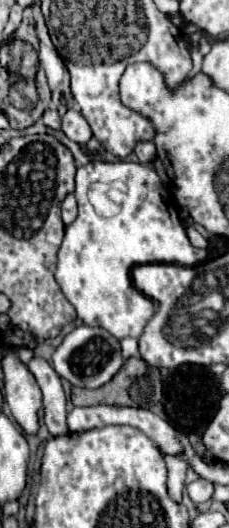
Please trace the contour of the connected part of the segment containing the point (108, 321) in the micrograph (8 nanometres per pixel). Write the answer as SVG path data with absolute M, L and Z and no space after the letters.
M91 160L77 169L73 194L79 204L79 216L75 222L65 226L65 238L57 252L55 280L63 290L63 294L67 296L67 300L75 306L77 316L83 320L83 324L105 328L117 340L125 336L139 338L145 324L155 314L155 304L151 302L151 298L143 296L143 292L135 288L131 280L131 268L135 268L135 264L195 266L207 258L207 250L189 244L179 214L167 202L161 178L157 176L155 170L151 170L145 164L133 164L123 160L117 162Z

